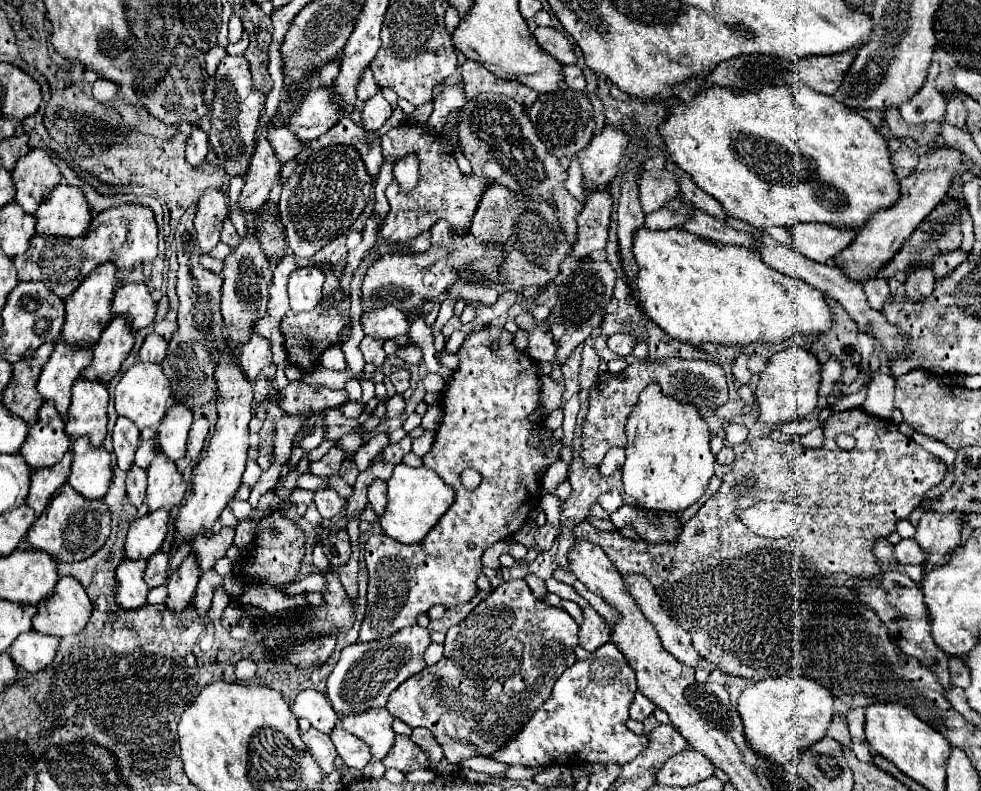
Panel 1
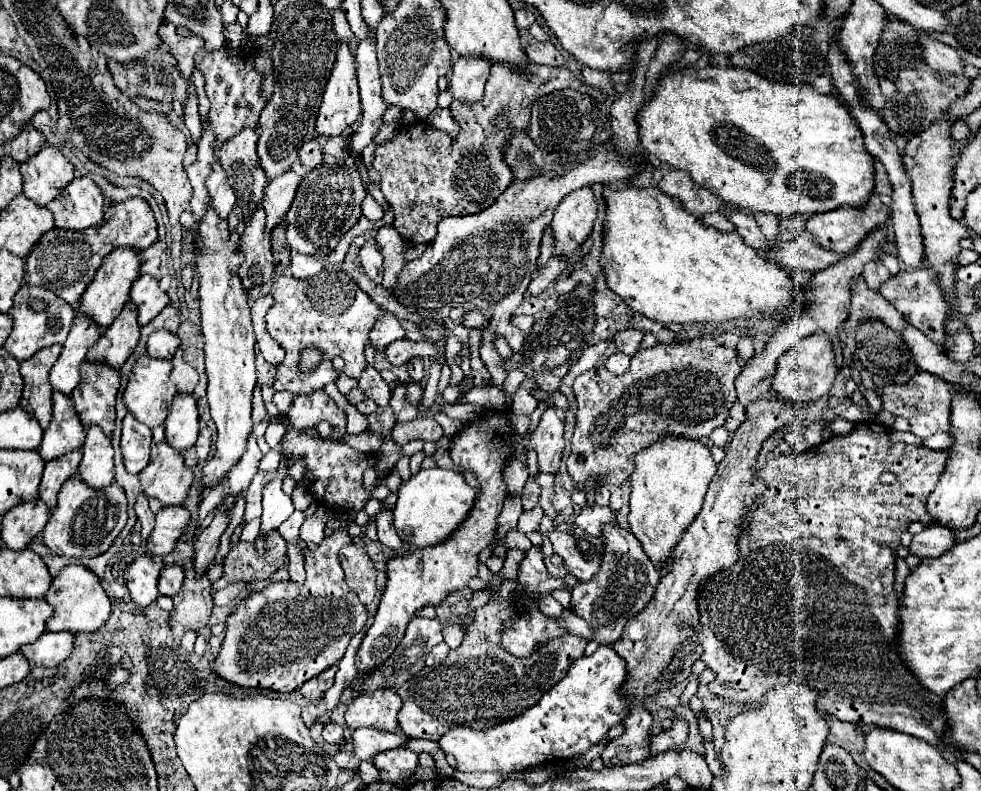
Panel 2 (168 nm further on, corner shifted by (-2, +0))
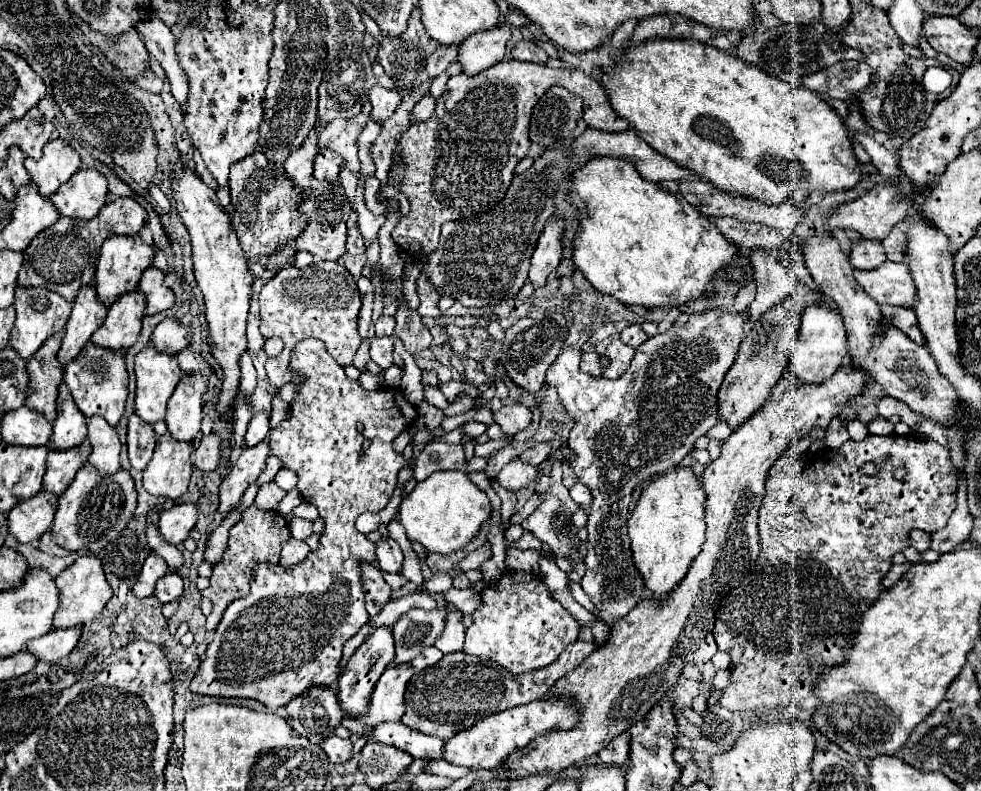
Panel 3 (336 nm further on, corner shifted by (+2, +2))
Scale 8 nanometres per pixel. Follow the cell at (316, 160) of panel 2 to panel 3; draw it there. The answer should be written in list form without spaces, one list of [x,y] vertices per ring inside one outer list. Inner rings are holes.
[[[321,149],[321,153],[317,153],[313,163],[313,177],[337,183],[337,173],[341,167],[343,159],[337,153],[333,153],[331,149]]]

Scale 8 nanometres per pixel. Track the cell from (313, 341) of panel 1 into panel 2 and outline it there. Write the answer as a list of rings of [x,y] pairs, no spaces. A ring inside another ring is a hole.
[[[323,269],[313,279],[293,279],[291,275],[281,275],[275,279],[271,295],[275,303],[265,315],[267,331],[287,351],[283,363],[277,367],[277,377],[273,381],[277,391],[285,389],[293,395],[299,395],[335,382],[337,373],[331,364],[333,357],[341,357],[345,361],[343,373],[347,377],[359,379],[367,365],[363,355],[365,341],[369,339],[369,331],[383,309],[375,305],[375,301],[371,301],[369,295],[365,295],[345,271]],[[309,345],[319,347],[325,353],[325,359],[315,373],[301,375],[297,371],[297,363],[301,359],[301,351]]]

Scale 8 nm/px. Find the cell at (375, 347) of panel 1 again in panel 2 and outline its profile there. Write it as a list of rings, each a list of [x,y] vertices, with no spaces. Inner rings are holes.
[[[381,313],[381,319],[377,319],[377,323],[373,325],[371,329],[371,343],[375,345],[375,349],[379,351],[385,351],[385,347],[391,343],[391,341],[397,341],[405,337],[405,329],[401,327],[399,319],[393,317],[391,313]]]

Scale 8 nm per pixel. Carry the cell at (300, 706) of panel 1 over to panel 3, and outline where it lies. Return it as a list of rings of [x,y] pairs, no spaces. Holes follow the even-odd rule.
[[[329,735],[325,741],[323,741],[323,749],[329,757],[331,763],[343,763],[343,761],[349,761],[351,759],[351,741],[347,739],[341,739],[337,735]]]

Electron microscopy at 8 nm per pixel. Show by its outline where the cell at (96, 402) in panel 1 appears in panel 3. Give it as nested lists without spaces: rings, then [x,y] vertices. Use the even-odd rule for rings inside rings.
[[[91,341],[81,349],[81,353],[65,365],[63,381],[67,383],[79,411],[85,417],[103,417],[111,427],[115,427],[123,415],[125,399],[127,399],[127,369],[125,369],[125,353],[101,349]]]

